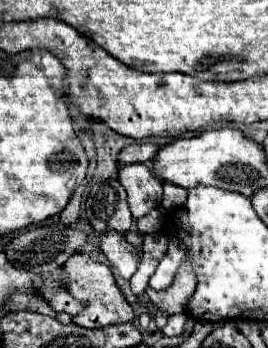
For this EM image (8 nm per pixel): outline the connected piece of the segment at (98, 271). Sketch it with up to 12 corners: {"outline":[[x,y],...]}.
{"outline":[[85,252],[67,260],[69,294],[87,304],[83,328],[133,322],[107,264]]}

